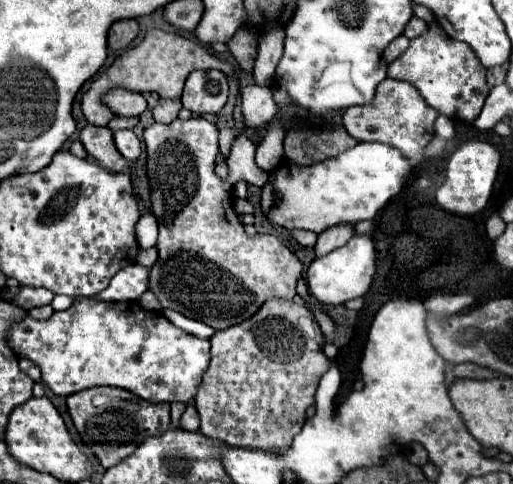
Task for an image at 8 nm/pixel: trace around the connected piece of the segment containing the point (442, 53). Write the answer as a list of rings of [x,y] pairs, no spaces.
[[[431,23],[425,35],[411,39],[409,49],[389,63],[387,75],[391,79],[413,83],[431,107],[453,121],[475,121],[489,93],[489,85],[485,81],[487,69],[483,69],[475,53],[465,43],[449,39],[437,23]]]

